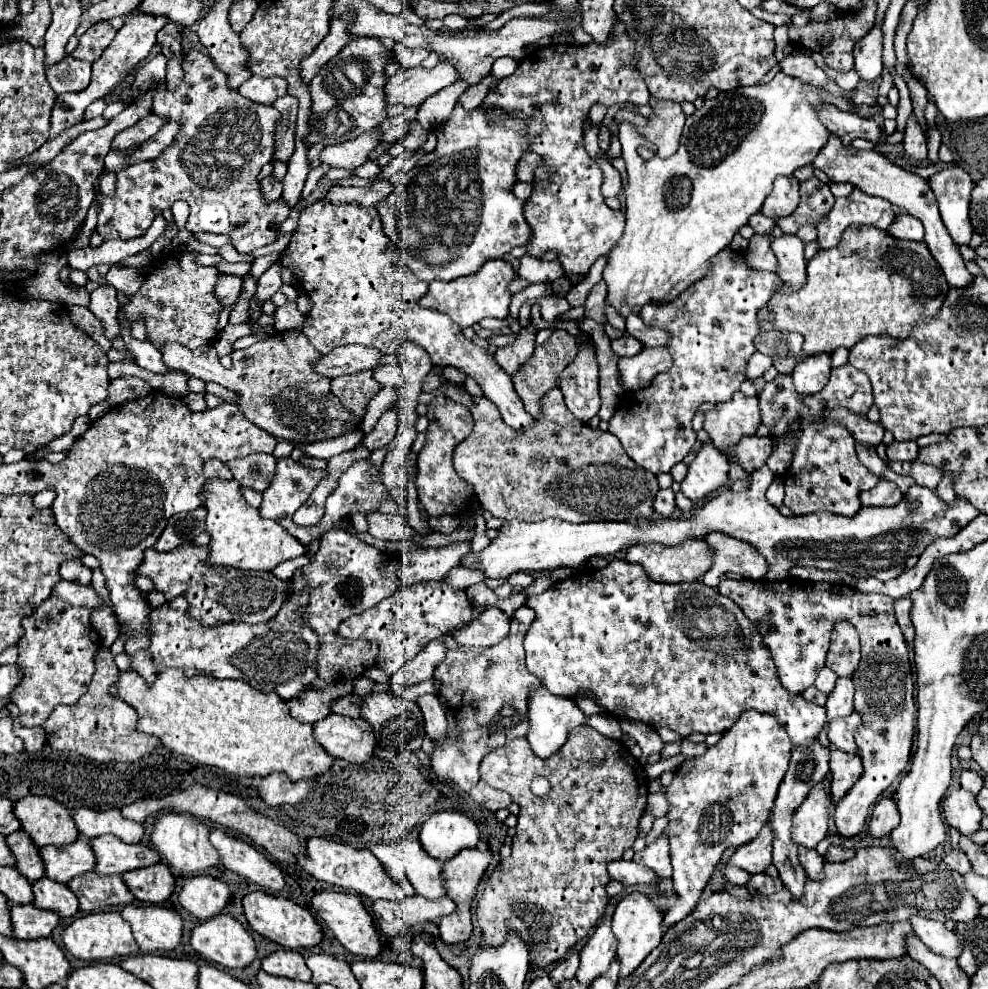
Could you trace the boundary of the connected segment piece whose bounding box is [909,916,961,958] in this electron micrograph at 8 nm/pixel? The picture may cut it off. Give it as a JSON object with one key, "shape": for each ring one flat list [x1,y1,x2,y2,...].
{"shape":[[911,916,909,918,913,932,937,954,943,954,947,958,957,958,961,952,961,946,957,942,955,932,947,930,943,926,943,922,937,920,929,920,923,916]]}

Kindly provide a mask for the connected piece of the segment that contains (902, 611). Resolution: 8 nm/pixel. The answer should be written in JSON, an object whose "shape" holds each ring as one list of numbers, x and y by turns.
{"shape":[[899,598,899,600,895,600,895,618,897,618,897,622,899,622,901,630,903,630,903,636,905,636,905,640,909,644,913,642,913,634,915,634,913,624,911,624,911,618,909,618,911,604,913,604,911,598]]}

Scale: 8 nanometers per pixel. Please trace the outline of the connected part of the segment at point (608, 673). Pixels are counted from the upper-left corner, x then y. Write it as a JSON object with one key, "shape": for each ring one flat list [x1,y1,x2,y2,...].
{"shape":[[611,560,603,570,581,570,577,574,573,574,573,578,567,578,563,582,555,582,549,590,541,592,541,594,533,594,527,598,525,602,529,608,535,610,535,620,525,636,525,654,527,654,527,670,531,674,535,674,543,686,555,694,555,696,563,696,563,698,579,698,581,692,589,692,591,696,597,700,597,704,607,710,609,716,621,720,635,720,635,722,643,722,647,726,651,726,653,730,667,726,675,732,679,732,683,738,687,738,693,732,701,732,701,734,713,734,713,732,725,732,729,730,737,718,745,712,745,710,759,710,759,712,769,712,773,716,777,716,779,720,785,722,785,730,789,734,791,746,793,748,807,748,811,746,819,732,823,730,825,722,827,722,827,714,825,708,807,702,801,694,793,694,789,690,783,688,779,676,777,676,777,668,773,664,773,658,769,654,769,648,765,646,761,634,757,630,753,630,749,636,745,636,739,628,739,624,751,624,747,620,747,616,743,614,743,610,729,598,721,596,719,590,705,586,703,582,683,582,683,584,661,584,661,582,649,582,649,578,645,578,645,570,641,570,641,566,637,564,627,564,625,560]]}

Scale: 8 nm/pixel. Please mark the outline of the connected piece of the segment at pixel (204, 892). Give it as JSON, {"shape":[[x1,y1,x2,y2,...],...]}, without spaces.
{"shape":[[213,876,185,878,179,890,179,902,199,920,207,920,223,910,229,900,229,888,225,882]]}

